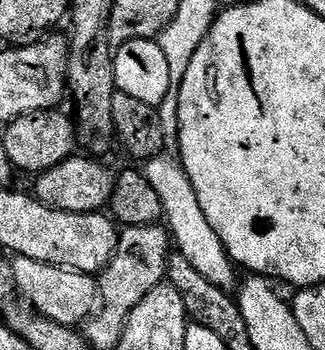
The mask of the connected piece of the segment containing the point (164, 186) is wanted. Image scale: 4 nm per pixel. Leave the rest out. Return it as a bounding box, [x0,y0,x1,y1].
[142,154,238,291]

